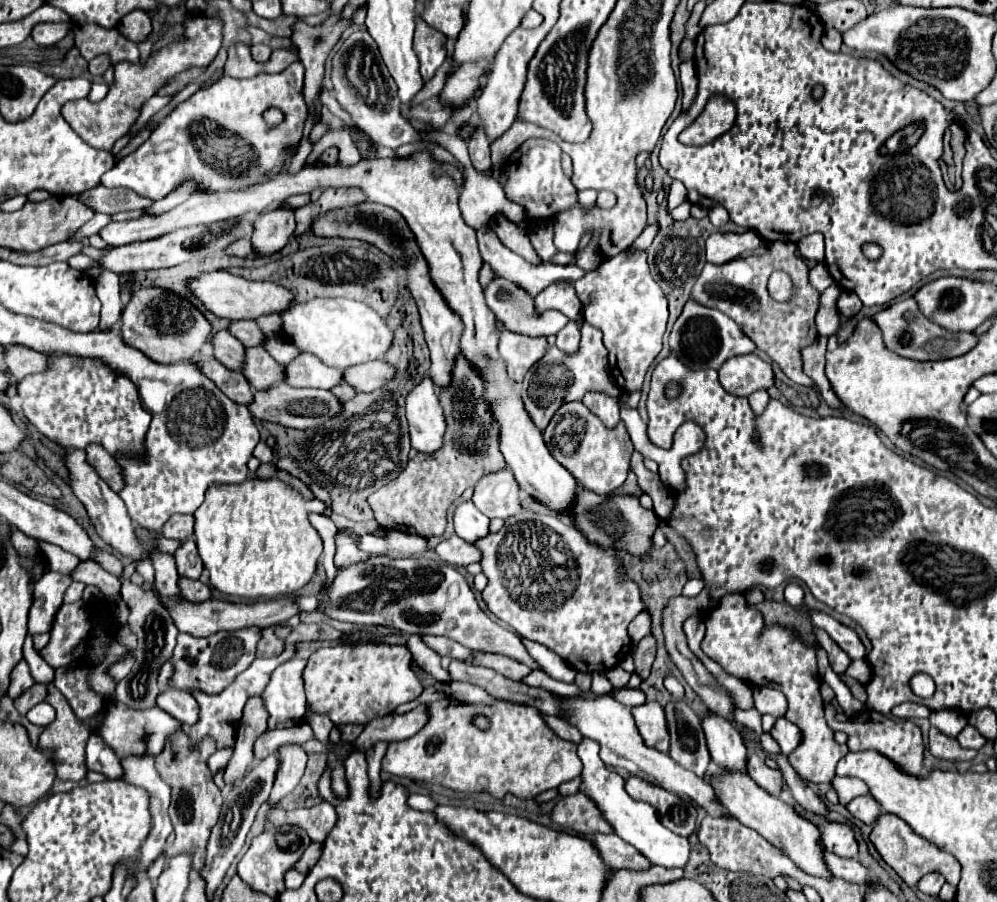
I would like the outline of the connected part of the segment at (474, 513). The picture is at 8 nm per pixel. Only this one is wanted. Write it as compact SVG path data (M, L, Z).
M462 501L454 511L454 529L456 535L464 537L466 541L476 541L488 533L490 519L474 507L474 501Z

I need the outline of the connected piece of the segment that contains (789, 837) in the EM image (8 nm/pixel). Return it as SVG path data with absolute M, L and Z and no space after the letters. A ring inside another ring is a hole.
M710 771L706 773L706 777L712 781L714 789L718 791L718 797L722 801L722 805L730 811L732 817L736 817L740 823L744 823L746 827L758 831L764 839L768 839L770 843L774 843L774 847L778 847L782 853L786 853L786 857L792 859L792 863L796 863L798 869L810 873L810 875L818 875L822 879L832 879L832 871L826 867L824 861L824 849L820 845L820 831L814 823L802 819L788 803L784 803L778 797L768 795L762 787L758 787L748 775L742 773L728 773L728 771L714 771L716 775L710 775Z

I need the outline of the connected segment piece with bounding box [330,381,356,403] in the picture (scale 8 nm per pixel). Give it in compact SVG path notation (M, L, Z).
M344 381L338 383L338 387L332 387L330 391L340 399L340 403L344 403L344 401L348 401L348 399L352 399L356 395L356 391L352 387L348 387L348 383L344 383Z

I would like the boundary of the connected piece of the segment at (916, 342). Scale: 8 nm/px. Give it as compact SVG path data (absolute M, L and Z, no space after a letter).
M902 299L878 313L872 315L874 323L878 323L878 329L882 331L882 341L886 345L886 349L894 351L900 357L906 359L914 359L914 361L942 361L942 359L950 359L950 357L958 357L968 353L978 337L974 337L972 333L950 333L942 327L938 327L936 323L928 321L916 307L914 299Z

